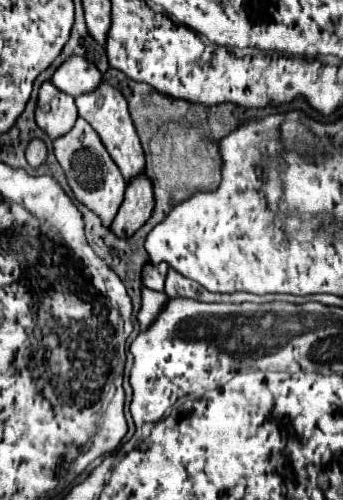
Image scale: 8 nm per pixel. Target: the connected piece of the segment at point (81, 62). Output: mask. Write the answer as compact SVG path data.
M71 55L53 75L51 83L63 93L77 97L95 89L101 83L101 73L95 63L83 55Z

